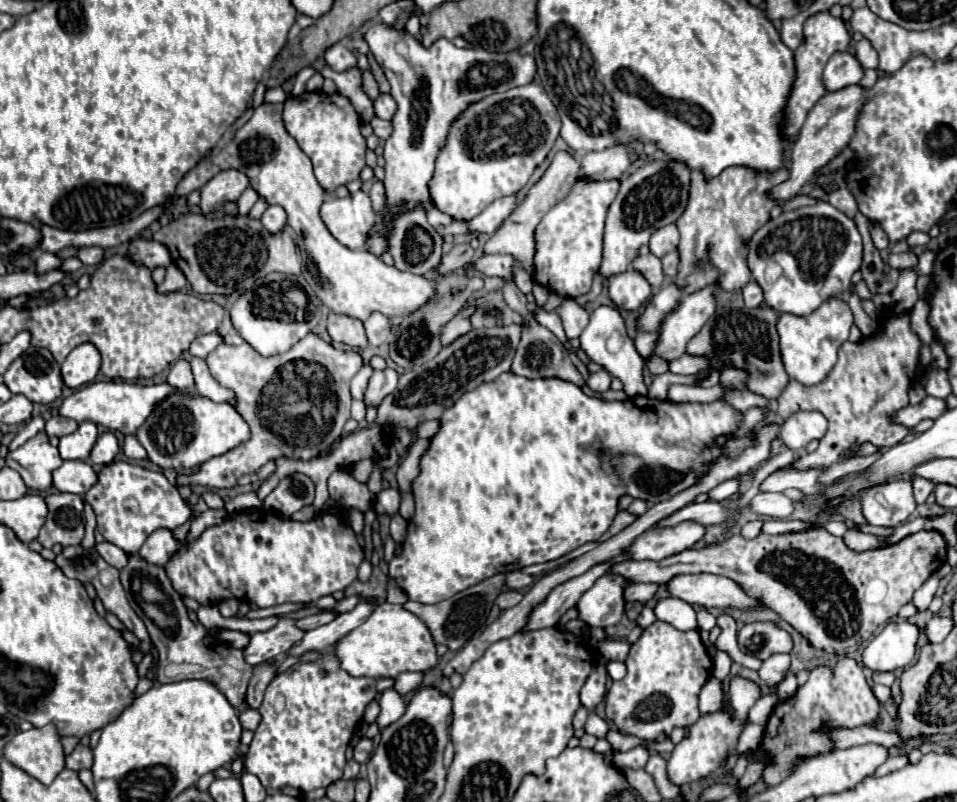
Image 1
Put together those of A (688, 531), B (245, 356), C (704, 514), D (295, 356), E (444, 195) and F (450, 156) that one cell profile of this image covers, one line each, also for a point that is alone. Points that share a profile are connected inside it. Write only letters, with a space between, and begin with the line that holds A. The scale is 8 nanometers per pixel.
A
B D
C
E F

